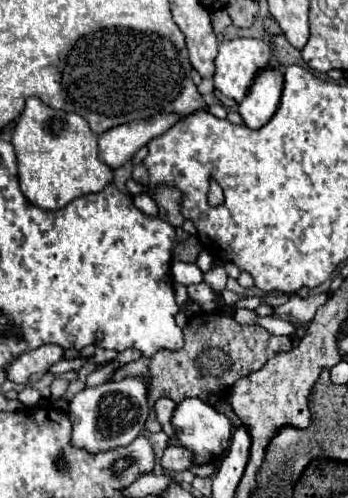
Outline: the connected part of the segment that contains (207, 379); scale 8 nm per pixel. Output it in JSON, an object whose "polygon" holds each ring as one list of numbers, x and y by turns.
{"polygon":[[201,312,187,320,183,328,185,346,181,350,159,350,153,358,139,358,117,368,111,374,111,380,147,376,149,378,149,418,145,422,145,430,159,432,159,422,155,418,153,404,157,398,167,396,175,402,197,396,207,400,209,392,227,392,239,378,257,372,265,366,269,358,279,352,287,352,291,348,289,336,273,336,265,328,257,324,237,324,231,316,221,312]]}

